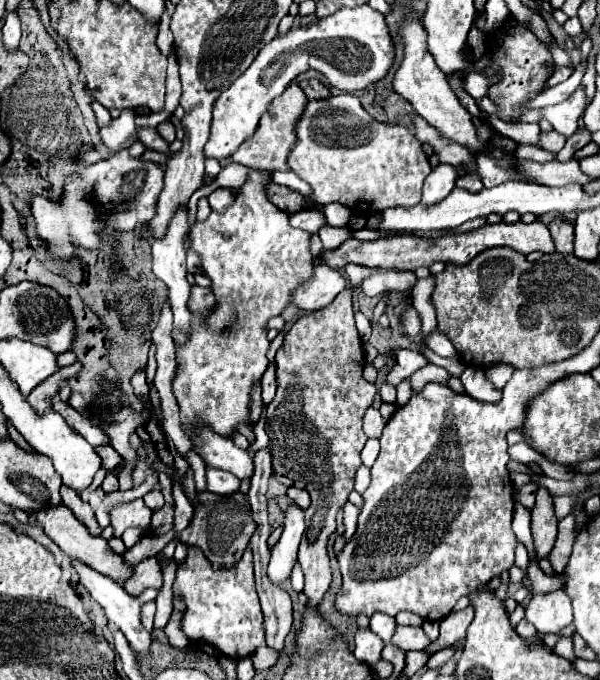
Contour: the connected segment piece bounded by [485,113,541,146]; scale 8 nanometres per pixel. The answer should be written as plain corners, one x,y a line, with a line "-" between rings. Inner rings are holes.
485,113
487,120
490,124
506,138
510,138
519,144
529,144
538,146
540,144
541,130
538,123
507,123
500,122
496,115

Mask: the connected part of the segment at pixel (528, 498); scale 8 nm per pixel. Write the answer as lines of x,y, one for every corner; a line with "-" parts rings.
522,486
518,490
518,502
526,508
526,510
532,510
534,508
534,496
536,496
536,490
538,490
538,486

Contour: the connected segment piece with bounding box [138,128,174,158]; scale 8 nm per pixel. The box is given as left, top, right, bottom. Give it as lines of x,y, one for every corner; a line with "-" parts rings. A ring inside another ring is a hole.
140,128
140,130
138,130
138,136
140,136
140,142
142,142
146,148
150,148
150,150
156,150
156,148
158,148
158,152
164,152
168,158
172,158
174,155
174,153
166,148
168,144
158,136
156,128

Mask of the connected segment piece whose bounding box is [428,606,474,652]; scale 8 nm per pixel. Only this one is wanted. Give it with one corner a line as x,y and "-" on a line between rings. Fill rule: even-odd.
466,606
466,608
460,610
460,612
450,612
450,614
446,616
446,620
440,622
440,636
438,636
436,642
432,642
432,644
428,646
428,652
438,652
438,650
450,646
452,642
464,638
466,628
470,626
472,618
474,618
472,606

